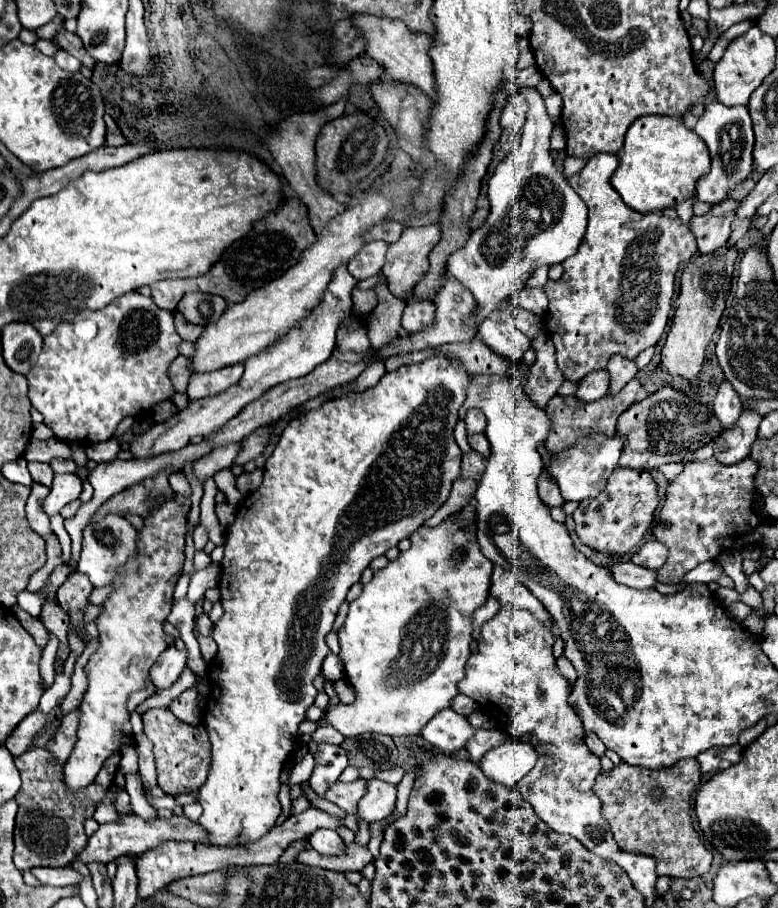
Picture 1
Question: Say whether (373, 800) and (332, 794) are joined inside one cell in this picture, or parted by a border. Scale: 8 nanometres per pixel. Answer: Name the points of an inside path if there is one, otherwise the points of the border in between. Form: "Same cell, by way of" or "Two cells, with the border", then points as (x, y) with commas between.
Two cells, with the border (358, 823), (356, 819), (357, 804), (359, 803), (359, 800), (361, 800), (361, 798), (367, 793), (368, 781)

